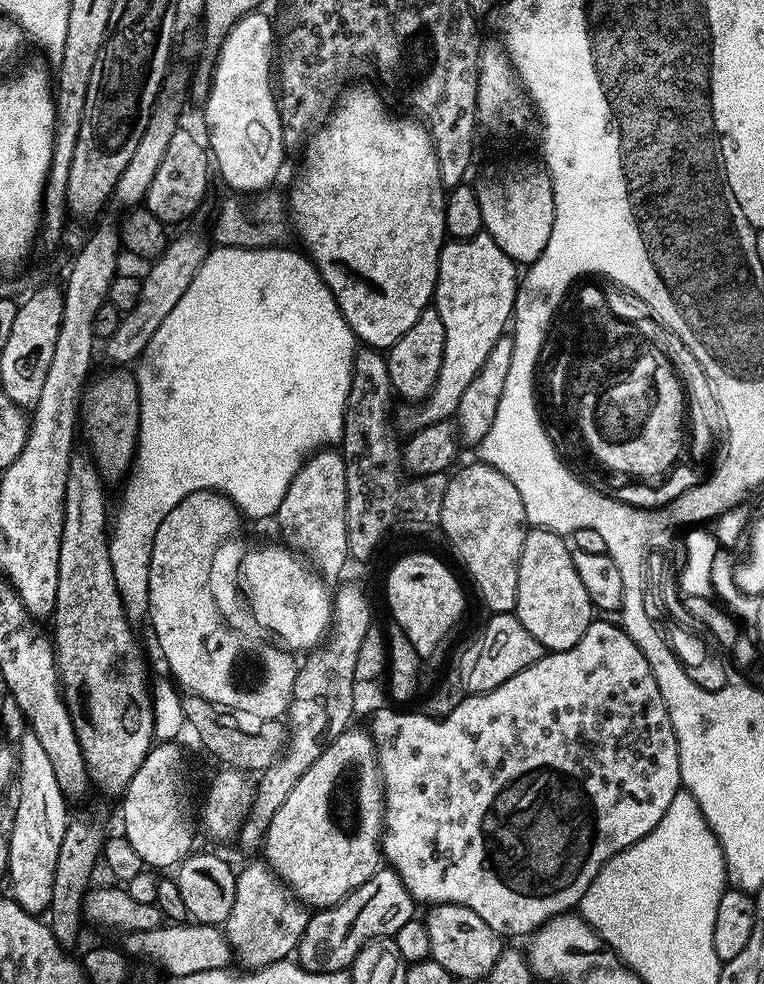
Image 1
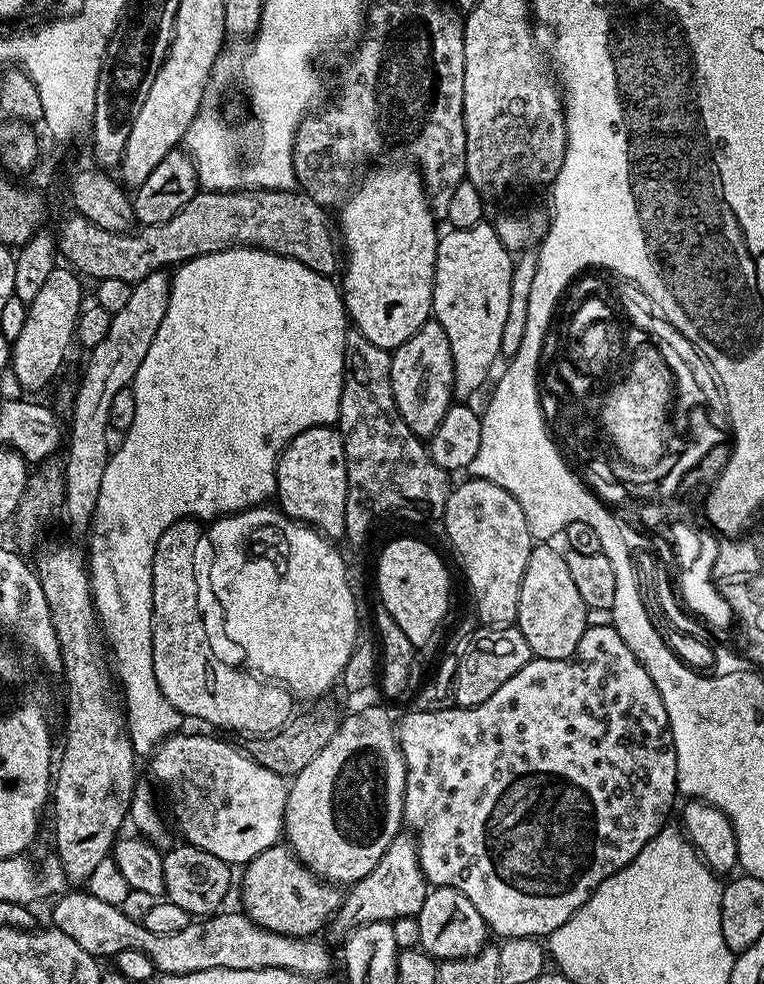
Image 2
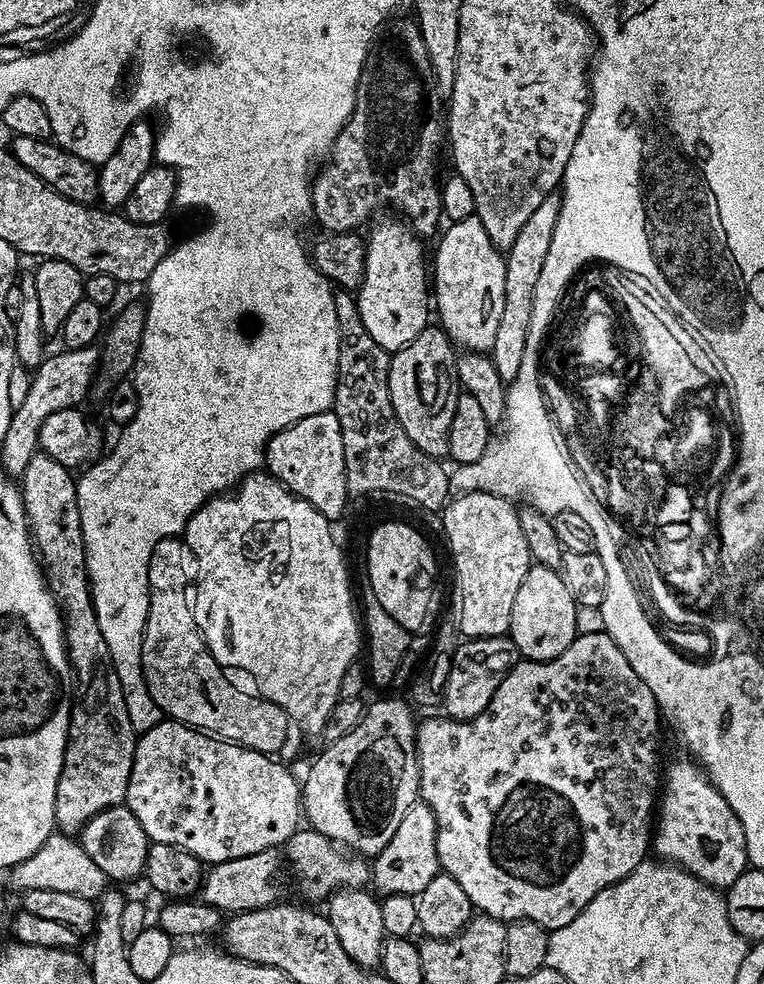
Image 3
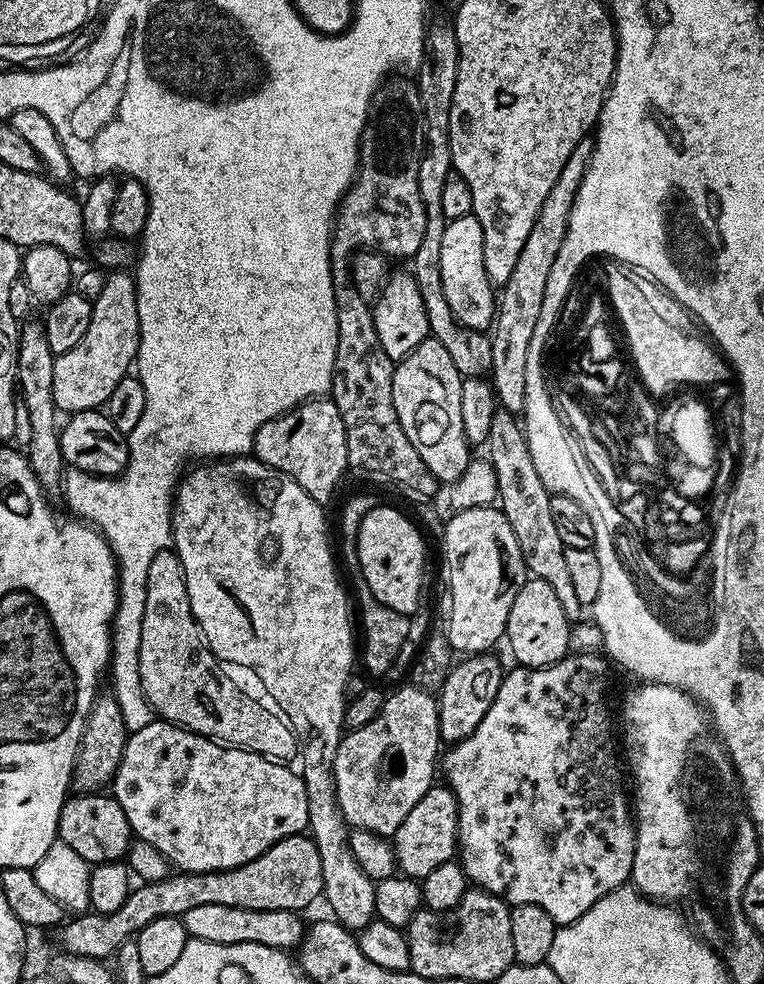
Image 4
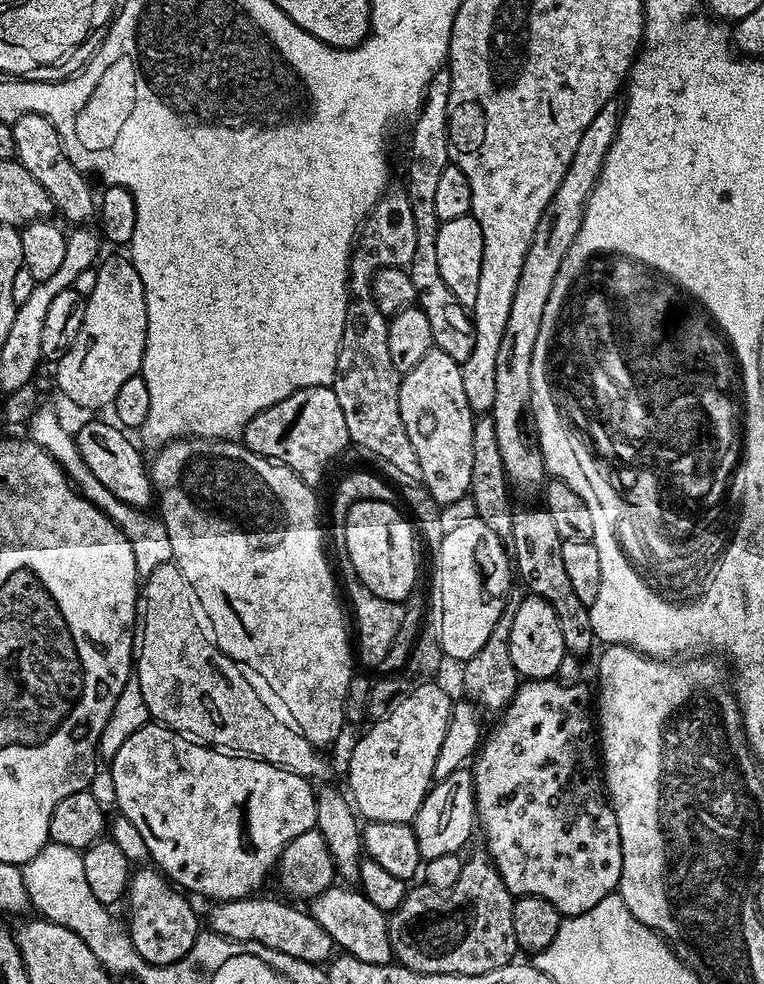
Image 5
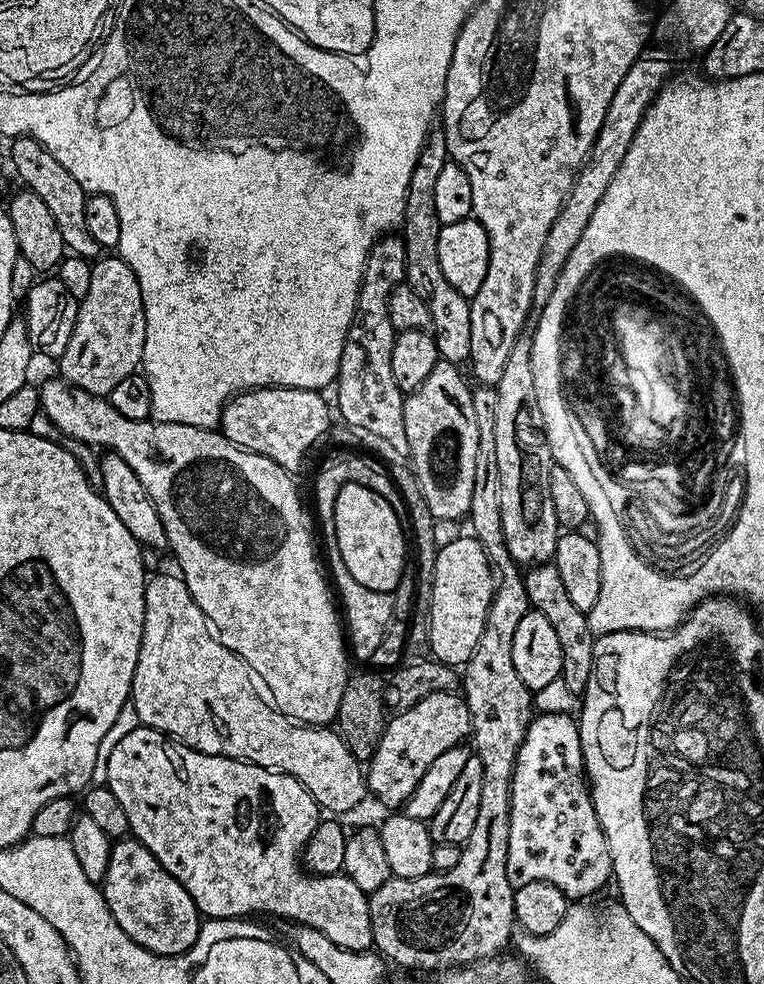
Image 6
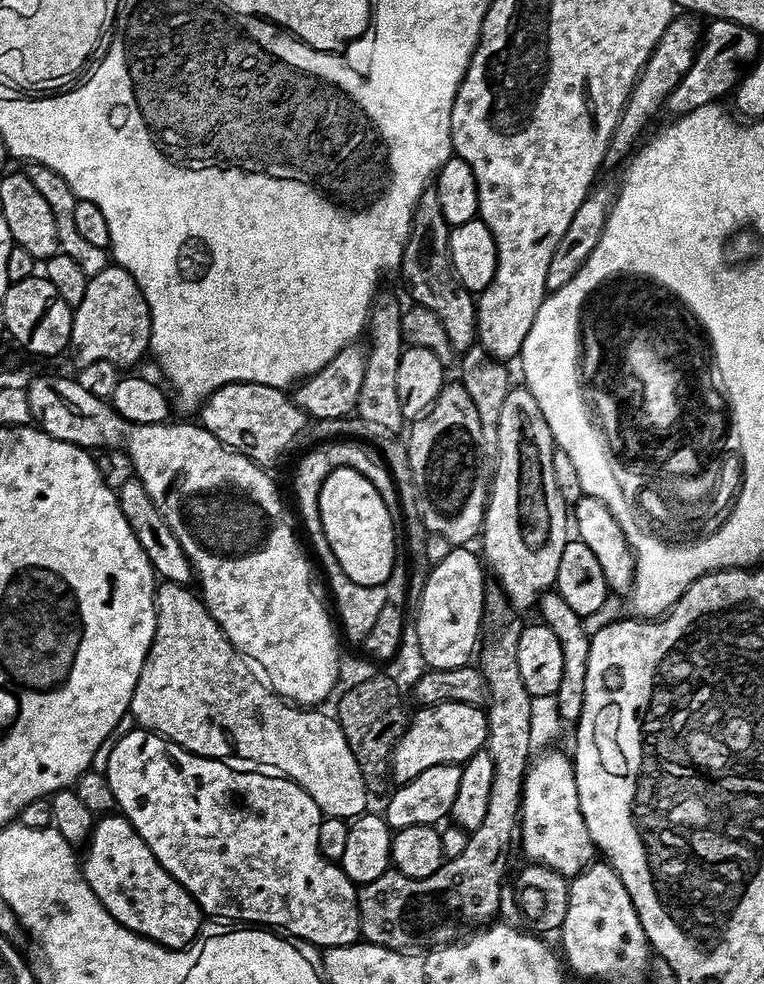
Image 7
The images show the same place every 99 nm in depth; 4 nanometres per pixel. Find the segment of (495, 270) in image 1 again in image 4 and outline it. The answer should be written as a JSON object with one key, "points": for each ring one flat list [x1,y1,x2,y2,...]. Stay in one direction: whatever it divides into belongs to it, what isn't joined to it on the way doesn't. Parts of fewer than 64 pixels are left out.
{"points":[[476,216,454,218,445,223,442,234,442,290,458,322,473,330,493,327,498,292,486,274,486,261,482,259,482,226,478,226]]}

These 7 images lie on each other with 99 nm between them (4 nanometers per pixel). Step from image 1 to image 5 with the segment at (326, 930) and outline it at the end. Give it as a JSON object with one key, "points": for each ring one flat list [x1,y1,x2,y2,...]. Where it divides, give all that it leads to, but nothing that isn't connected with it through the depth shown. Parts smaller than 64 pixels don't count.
{"points":[[467,767,459,768,450,774,450,778,433,783,418,814,412,820,411,826,418,838,421,861,442,858,442,854,459,853,460,847,471,838,472,828,474,832,477,824,474,778]]}

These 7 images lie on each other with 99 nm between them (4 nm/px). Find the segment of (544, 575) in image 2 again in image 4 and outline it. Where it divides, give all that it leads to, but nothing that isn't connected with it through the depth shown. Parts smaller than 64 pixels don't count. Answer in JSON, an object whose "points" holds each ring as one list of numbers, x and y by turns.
{"points":[[535,578,525,579,518,590,518,598,514,598,514,606,510,606,506,633,506,645,512,651,515,663,525,668,545,668,563,660,569,655,569,629,570,621,566,610,562,610,562,602,558,602,550,585]]}

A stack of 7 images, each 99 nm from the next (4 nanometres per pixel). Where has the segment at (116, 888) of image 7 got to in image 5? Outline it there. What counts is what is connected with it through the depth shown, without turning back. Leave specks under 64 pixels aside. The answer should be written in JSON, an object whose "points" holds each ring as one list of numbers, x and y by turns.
{"points":[[140,866,131,873,126,891,126,933,132,940,134,950,147,964,163,966,178,962,191,950,194,942,200,939,202,920,201,917,200,920,196,917,196,912,187,899,191,900,155,867]]}

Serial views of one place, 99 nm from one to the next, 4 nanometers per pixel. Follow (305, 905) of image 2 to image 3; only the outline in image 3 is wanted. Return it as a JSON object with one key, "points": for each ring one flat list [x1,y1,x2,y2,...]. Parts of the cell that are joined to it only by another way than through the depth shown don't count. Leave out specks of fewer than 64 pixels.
{"points":[[310,826,301,827,295,834,282,845,282,855,290,869,290,876,296,879,296,888,308,900,327,901,333,892,342,888,367,889,372,883,372,866,365,857,351,851,345,850,336,841,326,838,321,832,316,832]]}

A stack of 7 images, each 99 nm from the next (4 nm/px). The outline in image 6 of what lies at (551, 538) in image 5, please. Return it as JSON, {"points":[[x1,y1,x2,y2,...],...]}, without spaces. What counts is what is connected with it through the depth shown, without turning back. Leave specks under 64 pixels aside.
{"points":[[555,563,531,565,524,572,524,585,529,605,535,611,541,612,558,633,558,643,562,645,564,655,560,678,565,680,567,689,572,693,583,694,590,682,590,670,594,666,594,646,596,645,596,636,590,630,586,613,578,610,578,606,574,606,574,602,566,595,566,586,562,583,562,577,558,574]]}

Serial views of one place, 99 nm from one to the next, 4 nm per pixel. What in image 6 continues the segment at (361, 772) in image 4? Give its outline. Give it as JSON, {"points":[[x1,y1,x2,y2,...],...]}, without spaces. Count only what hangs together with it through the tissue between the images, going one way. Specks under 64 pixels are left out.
{"points":[[443,692,442,694,430,694,430,698,422,698,410,710,395,713,385,723,384,733,374,750,372,759,366,764,366,788,369,793,372,792,388,807,388,810,399,809,414,794,418,782,422,782,422,774,438,758,438,754,446,754,446,750,463,745,472,734,472,719,470,710,466,706,463,695,456,692]]}

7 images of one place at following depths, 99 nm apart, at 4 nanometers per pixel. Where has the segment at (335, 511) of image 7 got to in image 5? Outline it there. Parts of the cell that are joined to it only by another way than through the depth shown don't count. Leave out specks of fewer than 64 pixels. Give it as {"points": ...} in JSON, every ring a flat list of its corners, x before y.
{"points":[[358,501,350,506,345,522,346,548,358,578,366,584,366,590,390,602,407,601,416,588,418,536,413,521,400,510,386,501]]}

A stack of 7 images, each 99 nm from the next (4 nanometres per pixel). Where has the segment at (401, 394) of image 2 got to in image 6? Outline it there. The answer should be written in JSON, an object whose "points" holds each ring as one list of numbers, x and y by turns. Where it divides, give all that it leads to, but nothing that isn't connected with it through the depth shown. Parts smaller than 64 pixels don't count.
{"points":[[439,360,434,366,434,370,430,370,429,377,426,378,426,382,422,382,422,386,418,386,418,390,407,393,404,397,404,421,406,422,406,442,408,443,408,456,410,457,410,463,412,465,412,471,416,474,416,481,418,486,422,490,422,498,426,502,426,506,430,510,433,520,459,520,463,521,467,517,468,511,470,510,470,498,474,495,474,466,478,462,478,425,474,422,474,402,472,401,472,388,470,387,469,381,466,379,464,381,464,376,460,373,461,369,457,365,452,364,448,360]]}

